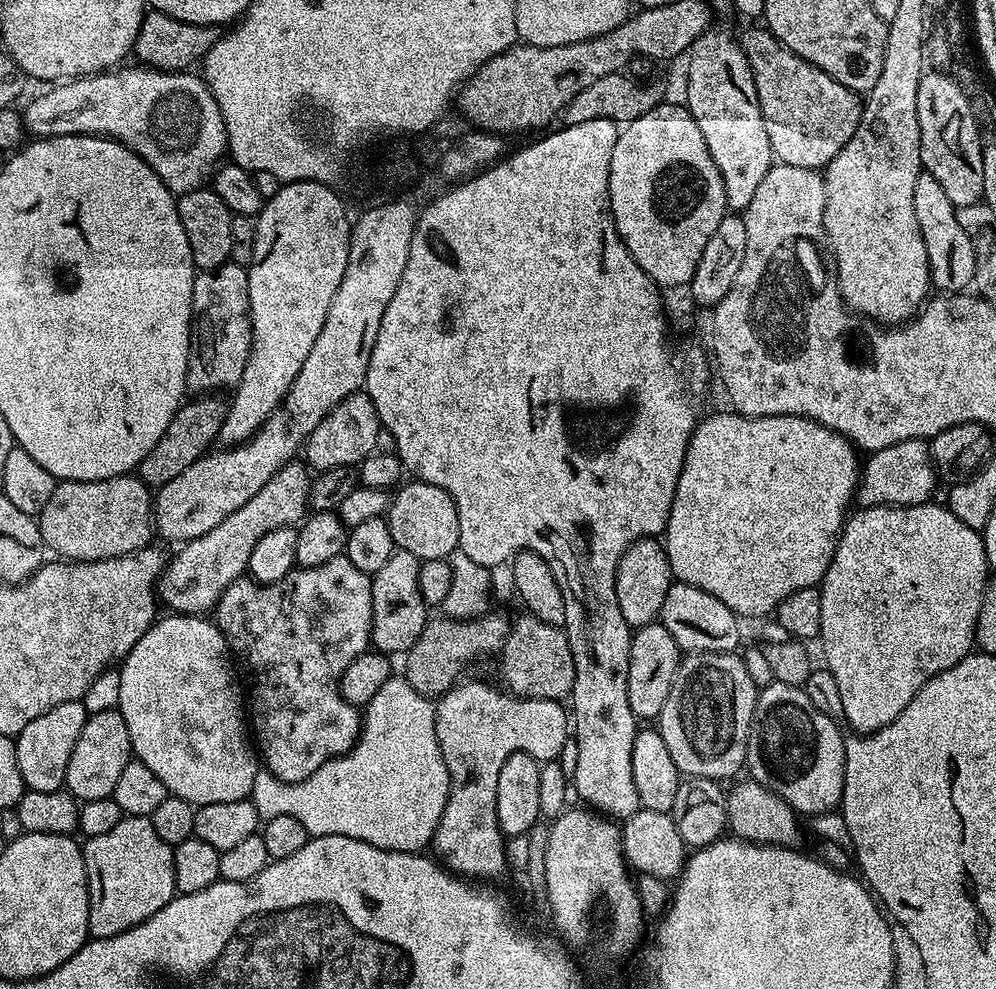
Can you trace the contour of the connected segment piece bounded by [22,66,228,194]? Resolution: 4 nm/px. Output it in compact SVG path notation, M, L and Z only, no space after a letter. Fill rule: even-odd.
M147 66L128 67L49 87L49 92L22 108L25 133L36 138L103 136L117 140L134 150L173 194L201 187L215 173L228 146L226 126L208 85L188 70L159 72Z

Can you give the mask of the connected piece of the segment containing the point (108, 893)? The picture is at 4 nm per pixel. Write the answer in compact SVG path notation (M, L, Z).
M125 816L107 834L83 841L88 879L88 931L97 940L110 938L146 922L177 895L173 845L162 842L147 816Z

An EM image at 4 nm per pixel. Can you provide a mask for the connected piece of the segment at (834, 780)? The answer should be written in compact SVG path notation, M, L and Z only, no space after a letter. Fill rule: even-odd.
M777 680L759 689L748 739L746 772L751 779L777 792L801 817L811 818L840 807L844 793L845 737L840 736L835 722L804 691L803 687L795 688Z

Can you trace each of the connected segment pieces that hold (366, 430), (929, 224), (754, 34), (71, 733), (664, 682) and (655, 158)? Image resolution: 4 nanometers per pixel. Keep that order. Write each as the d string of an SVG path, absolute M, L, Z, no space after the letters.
M361 390L342 398L342 402L338 402L338 406L334 406L334 410L330 410L326 418L318 422L318 426L314 426L314 430L304 441L302 456L305 456L303 459L307 467L316 472L352 468L377 451L379 444L376 443L380 436L382 437L382 425L374 402L368 397L367 391Z
M923 170L918 174L918 183L914 186L914 214L922 230L922 242L926 242L926 258L933 285L944 294L956 294L967 289L964 287L972 284L972 275L976 269L974 246L970 246L966 230L958 226L956 207L950 198L946 198L942 186L938 186L935 178Z
M759 27L746 29L738 39L750 62L773 157L781 164L823 169L854 138L864 113L861 97L794 54L767 27Z
M83 700L62 702L54 710L46 710L42 718L34 718L26 730L15 737L18 750L18 770L22 770L25 789L33 792L59 792L64 788L66 766L70 766L70 754L74 754L74 745L78 743L78 734L86 726L89 713Z
M648 623L633 631L626 694L630 698L630 710L635 714L637 721L652 722L659 717L662 706L666 706L666 698L670 694L676 671L680 669L681 659L682 650L676 645L670 630L666 630L664 624Z
M661 102L620 128L620 136L614 142L614 154L610 154L608 189L616 229L634 262L638 262L661 289L691 285L694 270L698 270L698 258L702 258L710 234L718 230L718 222L722 222L729 206L722 174L718 166L714 166L714 158L710 158L706 138L702 138L698 122L694 122L683 103Z

